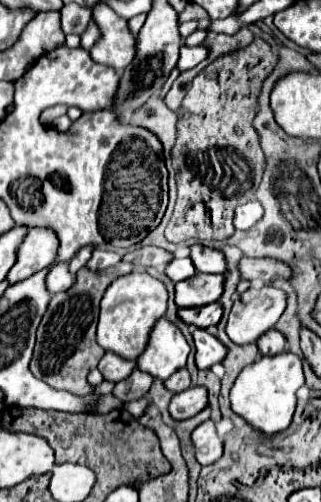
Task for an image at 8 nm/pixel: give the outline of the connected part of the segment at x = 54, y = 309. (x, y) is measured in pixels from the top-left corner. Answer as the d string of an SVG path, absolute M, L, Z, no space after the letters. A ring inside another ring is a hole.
M121 262L101 272L91 272L81 268L77 272L77 280L71 290L63 294L55 294L49 302L49 308L39 324L37 330L37 344L33 352L33 376L41 376L51 388L67 390L77 396L85 396L95 392L95 386L87 382L87 374L97 368L99 360L103 358L105 350L95 342L97 330L97 316L99 316L99 302L107 290L107 286L131 272L129 262Z

